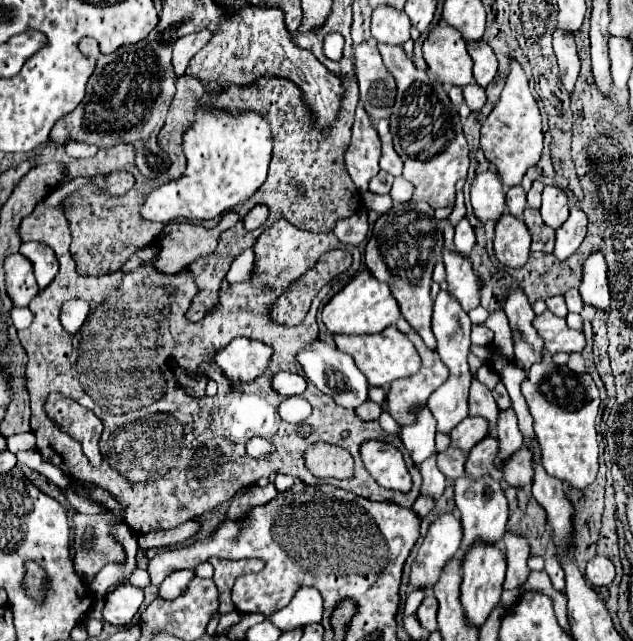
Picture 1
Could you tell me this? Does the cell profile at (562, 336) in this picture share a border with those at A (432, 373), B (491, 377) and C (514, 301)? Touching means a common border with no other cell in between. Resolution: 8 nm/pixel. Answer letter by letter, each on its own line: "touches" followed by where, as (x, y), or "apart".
A: apart
B: apart
C: touches (538, 333)

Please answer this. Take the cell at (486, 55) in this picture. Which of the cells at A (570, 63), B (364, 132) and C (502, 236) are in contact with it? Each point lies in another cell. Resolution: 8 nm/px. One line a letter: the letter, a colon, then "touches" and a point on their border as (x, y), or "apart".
A: apart
B: apart
C: apart

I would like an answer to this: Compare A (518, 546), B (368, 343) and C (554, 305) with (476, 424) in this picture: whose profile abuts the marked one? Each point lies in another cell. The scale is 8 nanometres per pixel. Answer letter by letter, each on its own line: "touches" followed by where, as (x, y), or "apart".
A: apart
B: apart
C: apart

